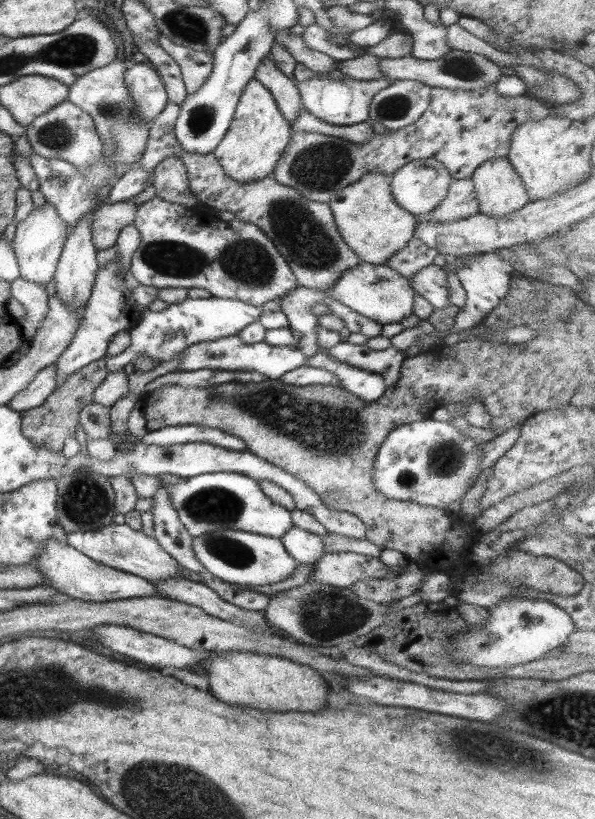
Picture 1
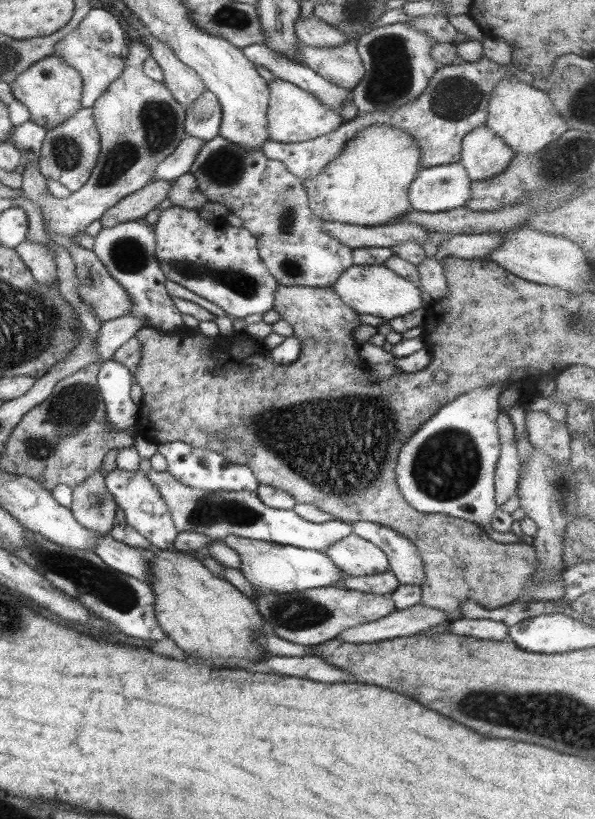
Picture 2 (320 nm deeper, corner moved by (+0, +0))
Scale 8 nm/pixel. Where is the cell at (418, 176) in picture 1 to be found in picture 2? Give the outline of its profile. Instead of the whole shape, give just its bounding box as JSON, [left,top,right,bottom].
[409,161,470,213]

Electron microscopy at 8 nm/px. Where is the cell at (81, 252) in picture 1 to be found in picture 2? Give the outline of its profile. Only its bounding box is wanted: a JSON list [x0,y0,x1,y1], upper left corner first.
[38,107,100,193]

